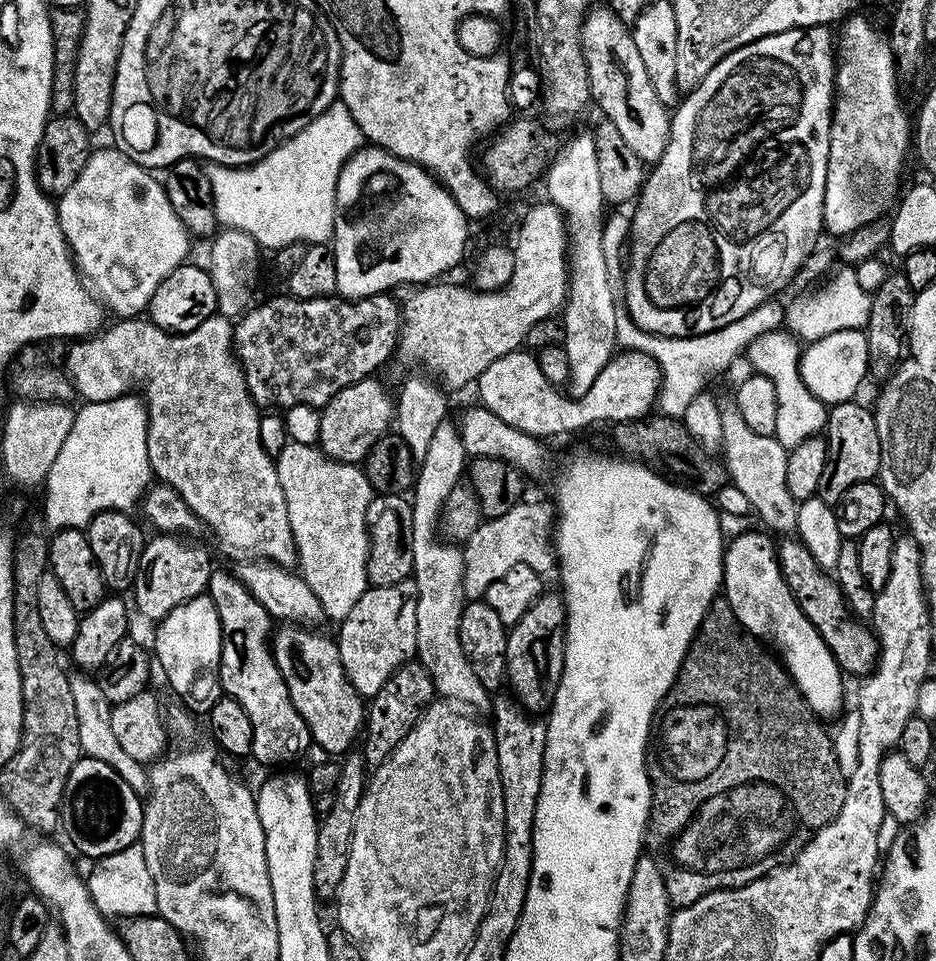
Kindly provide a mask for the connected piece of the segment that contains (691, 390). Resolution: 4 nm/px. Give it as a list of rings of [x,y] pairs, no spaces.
[[[773,298],[743,315],[729,326],[696,336],[658,336],[644,331],[630,318],[624,305],[616,308],[617,345],[625,351],[636,350],[651,356],[660,369],[660,388],[657,409],[661,415],[681,418],[694,398],[703,393],[710,375],[724,371],[749,345],[762,334],[777,331],[784,324],[786,306],[780,299]]]

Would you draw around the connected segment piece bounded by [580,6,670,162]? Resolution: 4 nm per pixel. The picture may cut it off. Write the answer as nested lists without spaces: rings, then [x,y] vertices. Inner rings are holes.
[[[594,6],[586,14],[580,37],[592,100],[604,111],[603,119],[618,126],[618,134],[622,134],[626,146],[630,146],[640,160],[660,160],[668,145],[670,112],[655,93],[650,75],[646,74],[645,63],[634,44],[631,27],[620,20],[611,8]]]

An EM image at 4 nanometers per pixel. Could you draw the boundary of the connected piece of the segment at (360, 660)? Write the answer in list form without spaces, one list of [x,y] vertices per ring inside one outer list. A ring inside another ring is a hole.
[[[415,579],[394,582],[394,586],[369,586],[354,602],[354,610],[339,621],[340,657],[346,670],[346,678],[359,696],[371,698],[382,690],[389,678],[409,660],[416,651],[418,634],[418,594]]]

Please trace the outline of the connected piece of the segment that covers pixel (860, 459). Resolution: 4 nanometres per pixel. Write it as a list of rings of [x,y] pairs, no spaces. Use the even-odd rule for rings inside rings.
[[[855,399],[833,404],[828,408],[826,425],[826,467],[822,469],[822,478],[818,482],[816,495],[830,505],[836,506],[846,490],[858,483],[875,481],[880,474],[880,439],[876,425],[876,413],[871,407],[856,404]]]

